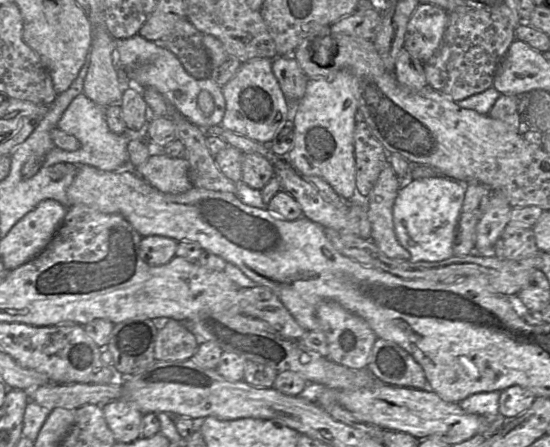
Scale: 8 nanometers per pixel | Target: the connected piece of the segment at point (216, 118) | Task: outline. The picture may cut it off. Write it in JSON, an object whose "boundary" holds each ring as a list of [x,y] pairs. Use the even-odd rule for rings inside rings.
{"boundary":[[[138,33],[130,38],[115,39],[114,66],[121,81],[130,85],[137,82],[139,85],[152,86],[157,89],[186,119],[199,128],[208,128],[220,125],[225,113],[225,98],[222,87],[208,77],[197,79],[191,76],[183,67],[175,54],[159,46],[157,41],[150,41]],[[202,91],[207,91],[214,100],[214,110],[210,115],[205,115],[197,105],[197,96]]]}

